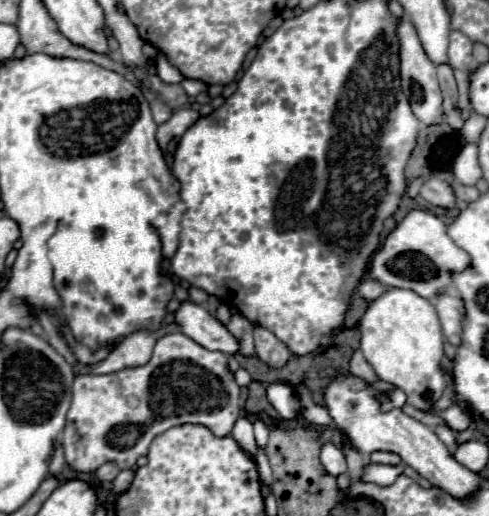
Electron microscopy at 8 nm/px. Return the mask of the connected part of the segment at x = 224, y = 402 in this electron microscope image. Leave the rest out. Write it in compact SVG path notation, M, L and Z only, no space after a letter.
M171 333L155 343L153 357L147 365L121 369L109 375L79 375L75 379L73 403L61 433L61 447L67 465L79 473L97 471L109 461L119 469L131 469L141 455L147 455L149 443L167 429L183 423L201 423L215 435L229 435L239 413L239 385L227 367L227 355L209 351L183 333Z

